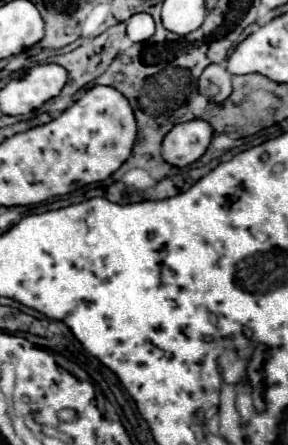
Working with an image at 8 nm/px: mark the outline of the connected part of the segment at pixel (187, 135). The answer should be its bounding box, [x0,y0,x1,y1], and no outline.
[162,119,212,167]

